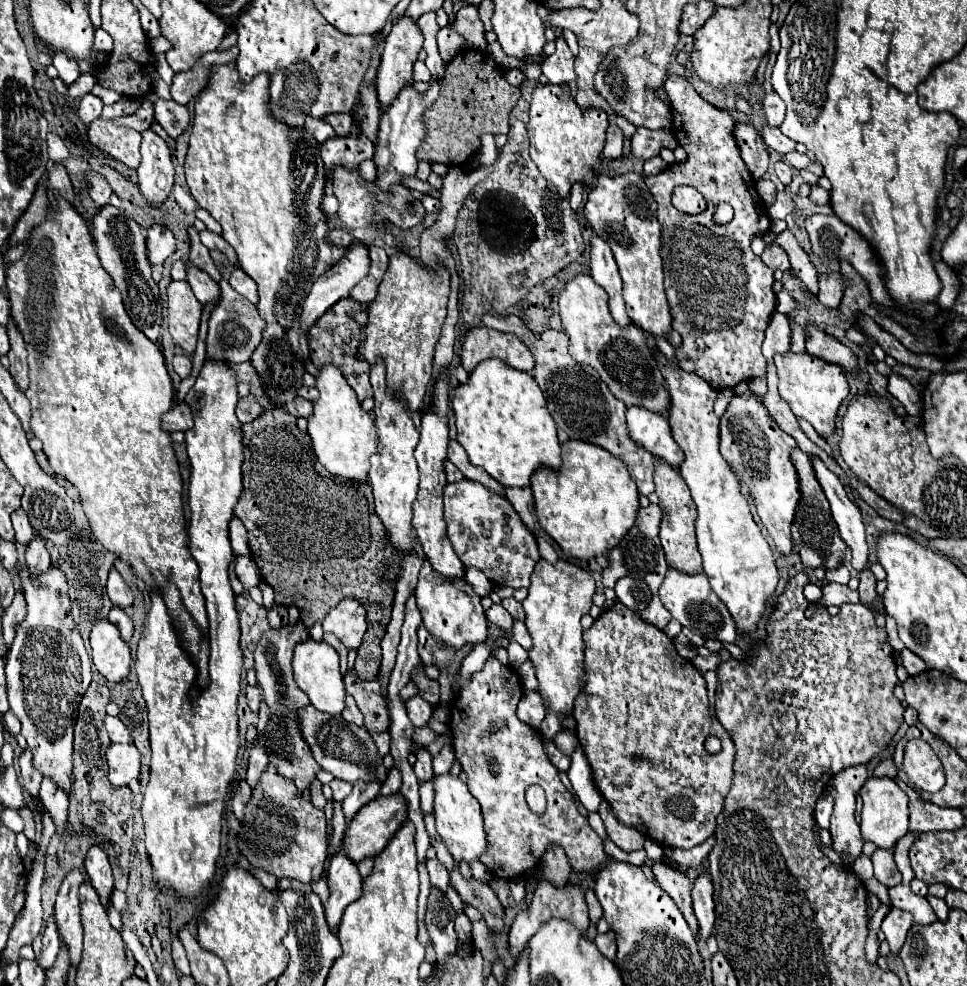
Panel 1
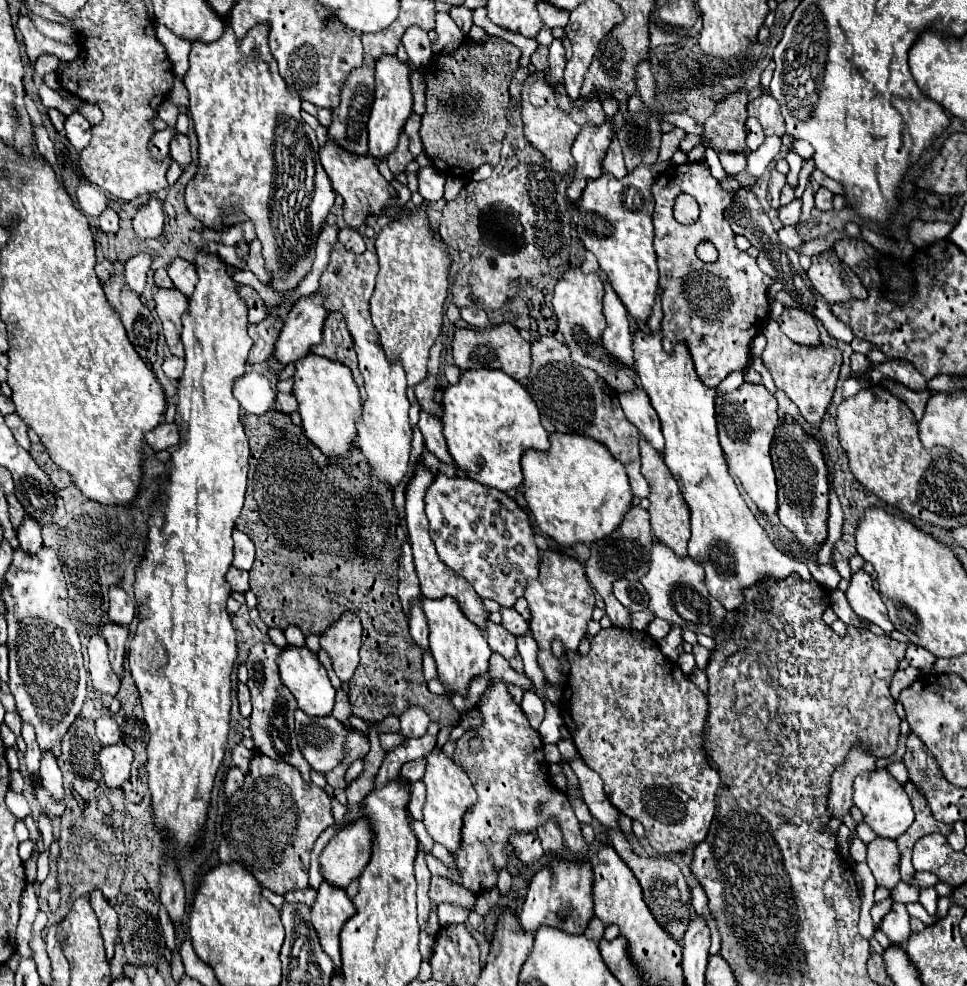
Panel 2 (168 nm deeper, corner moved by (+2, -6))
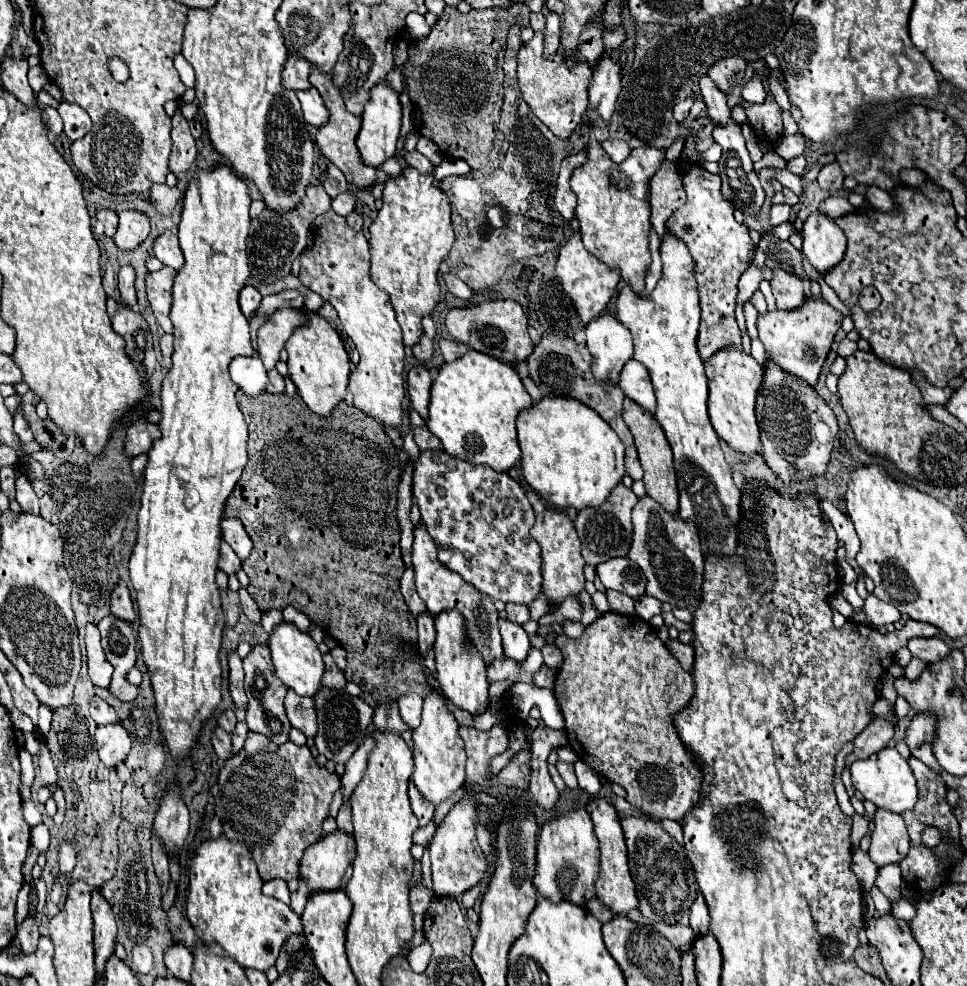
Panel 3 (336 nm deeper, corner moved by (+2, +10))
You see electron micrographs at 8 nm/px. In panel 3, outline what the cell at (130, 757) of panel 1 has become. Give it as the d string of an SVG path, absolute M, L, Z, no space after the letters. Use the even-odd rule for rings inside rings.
M106 724L106 726L98 726L96 728L96 748L98 748L98 756L106 766L118 766L120 762L126 760L128 752L130 752L130 744L132 738L130 734L124 730L122 724Z

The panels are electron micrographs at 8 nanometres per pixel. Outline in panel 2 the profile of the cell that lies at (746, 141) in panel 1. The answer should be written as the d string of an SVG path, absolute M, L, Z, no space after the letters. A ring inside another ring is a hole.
M746 92L724 98L714 114L704 122L704 134L686 134L680 142L680 150L690 152L694 146L706 146L706 142L710 142L716 152L746 152L746 104Z

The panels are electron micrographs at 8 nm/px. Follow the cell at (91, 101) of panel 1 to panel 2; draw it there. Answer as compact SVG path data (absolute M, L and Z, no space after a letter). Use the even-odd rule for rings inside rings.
M74 112L66 118L66 136L76 150L82 150L90 144L92 126L80 112Z

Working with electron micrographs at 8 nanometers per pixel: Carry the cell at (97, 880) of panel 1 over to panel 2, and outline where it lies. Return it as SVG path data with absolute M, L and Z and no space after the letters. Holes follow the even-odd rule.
M100 890L90 892L90 904L92 904L92 908L98 916L106 954L108 954L108 960L110 960L114 956L114 944L118 940L118 914L114 912L114 908L108 904L106 896Z

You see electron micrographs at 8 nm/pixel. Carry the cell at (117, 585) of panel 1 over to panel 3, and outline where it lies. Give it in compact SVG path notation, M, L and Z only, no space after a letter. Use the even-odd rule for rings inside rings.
M120 582L114 590L112 590L112 598L110 598L110 610L116 618L124 620L124 622L134 622L136 620L136 612L130 600L130 592L126 588L124 582Z

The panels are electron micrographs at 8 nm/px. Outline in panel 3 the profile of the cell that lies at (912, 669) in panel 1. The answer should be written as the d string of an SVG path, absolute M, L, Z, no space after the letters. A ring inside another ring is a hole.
M912 638L908 642L908 650L926 664L938 662L940 658L946 658L950 654L950 648L946 648L940 638Z

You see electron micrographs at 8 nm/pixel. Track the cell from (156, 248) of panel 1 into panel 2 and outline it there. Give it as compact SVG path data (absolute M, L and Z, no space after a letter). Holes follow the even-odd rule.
M136 254L134 258L130 258L126 262L126 284L136 290L138 294L144 292L146 286L146 276L150 272L150 264L152 264L152 256L150 254Z

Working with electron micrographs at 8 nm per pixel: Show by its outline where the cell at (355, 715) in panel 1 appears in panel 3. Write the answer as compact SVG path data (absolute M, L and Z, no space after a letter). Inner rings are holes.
M330 654L324 656L324 676L322 676L322 686L330 686L330 688L344 688L346 678L342 674L342 670L336 666L336 662L332 660Z

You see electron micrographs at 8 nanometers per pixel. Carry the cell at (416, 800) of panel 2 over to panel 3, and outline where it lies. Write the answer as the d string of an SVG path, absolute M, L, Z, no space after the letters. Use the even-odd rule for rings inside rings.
M410 782L410 804L412 804L412 810L414 810L420 826L426 826L428 822L432 822L434 806L426 804L426 800L422 800L422 794L418 792L418 788L414 788L412 782Z

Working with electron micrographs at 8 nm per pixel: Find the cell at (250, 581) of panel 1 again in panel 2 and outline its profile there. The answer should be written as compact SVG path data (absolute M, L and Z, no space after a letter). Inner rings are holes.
M230 568L230 572L226 574L226 580L228 580L228 584L232 586L232 590L236 590L236 592L246 592L246 590L250 590L250 580L248 580L248 572L242 572L242 570L238 570L238 568Z

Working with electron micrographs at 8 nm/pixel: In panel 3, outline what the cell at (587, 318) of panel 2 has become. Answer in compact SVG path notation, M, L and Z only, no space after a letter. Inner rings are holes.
M578 230L560 248L560 254L558 254L558 260L556 260L556 274L558 274L560 282L562 282L564 292L572 298L582 324L588 324L590 320L600 316L600 312L606 308L606 304L610 302L610 298L612 298L612 294L614 294L614 290L616 290L616 286L620 282L618 270L608 268L604 262L600 262L596 256L592 256L584 248Z

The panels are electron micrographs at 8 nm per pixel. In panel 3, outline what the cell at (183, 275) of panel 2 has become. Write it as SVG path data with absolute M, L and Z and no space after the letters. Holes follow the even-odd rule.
M170 230L162 232L162 234L156 238L156 242L154 242L154 256L156 256L162 264L166 264L166 266L170 266L170 268L174 268L174 270L182 268L184 256L182 256L182 250L180 250L180 244L178 244L176 234L172 234Z

